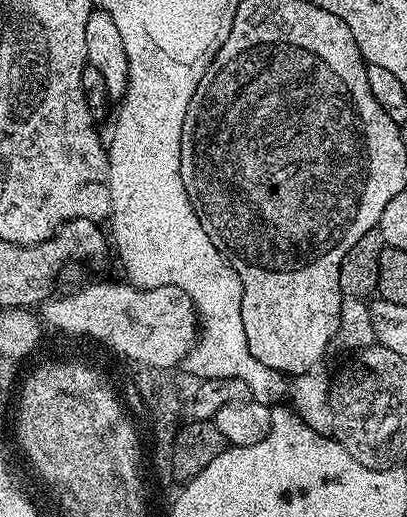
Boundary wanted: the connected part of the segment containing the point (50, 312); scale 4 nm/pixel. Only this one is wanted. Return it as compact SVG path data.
M93 282L78 294L50 297L43 306L44 317L56 327L84 331L93 339L104 338L117 350L142 362L165 365L174 361L184 363L199 337L197 310L187 292L174 286L141 290L121 282Z

